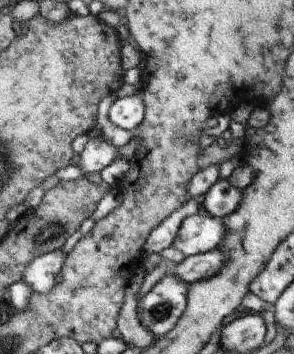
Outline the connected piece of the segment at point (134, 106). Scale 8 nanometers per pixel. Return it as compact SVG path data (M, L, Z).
M131 93L127 97L117 98L111 103L107 119L115 127L120 127L125 131L133 131L141 123L144 110L145 102L142 102L137 93Z

